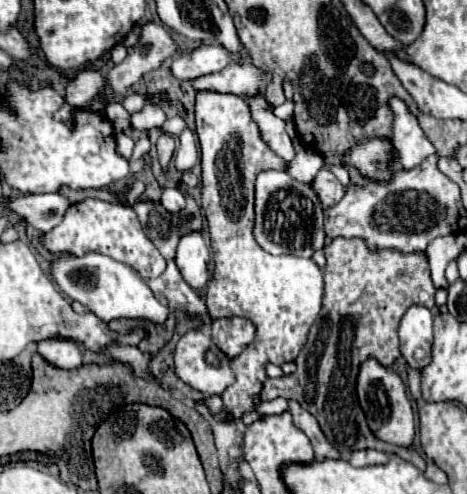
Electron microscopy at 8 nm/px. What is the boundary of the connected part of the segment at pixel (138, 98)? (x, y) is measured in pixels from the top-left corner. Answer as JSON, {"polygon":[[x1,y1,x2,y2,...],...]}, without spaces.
{"polygon":[[129,91,127,97,125,97,121,103,123,103,123,107,125,107,129,113,137,113,137,111,141,111,141,109,145,107,147,99,145,99,143,95,135,93,135,91]]}

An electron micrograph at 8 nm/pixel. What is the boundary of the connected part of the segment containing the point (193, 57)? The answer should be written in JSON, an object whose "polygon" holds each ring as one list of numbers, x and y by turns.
{"polygon":[[209,45,209,47,199,47,177,55,171,65,171,75,175,79,187,81,187,79,197,79,201,75,217,73,231,63,235,63,235,57,231,51,227,51,225,47]]}

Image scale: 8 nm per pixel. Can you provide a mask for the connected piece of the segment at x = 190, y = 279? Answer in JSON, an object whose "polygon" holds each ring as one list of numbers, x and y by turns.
{"polygon":[[189,231,179,237,175,263,183,275,183,279,195,289,203,289,209,281,209,247,203,241,199,231]]}

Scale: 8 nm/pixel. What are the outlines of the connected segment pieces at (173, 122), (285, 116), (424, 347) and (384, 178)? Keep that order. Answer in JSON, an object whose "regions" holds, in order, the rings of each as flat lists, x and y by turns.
{"regions":[[[173,117,173,119,167,119,159,129,161,129,161,133,179,135,179,133,185,129,185,121,183,121,181,117]],[[287,97,287,101,285,101,283,105,273,107,273,113,275,113,279,119,283,119,283,121,291,121,291,119,293,119,293,99]],[[413,305,401,319,399,325,401,355,413,369,425,369,431,363,433,345,433,317,427,307]],[[363,137,341,155,341,163,347,169,357,169,373,183,387,183,393,179,399,161,391,137]]]}

